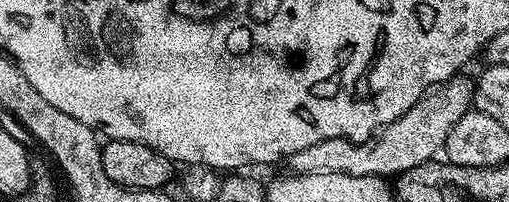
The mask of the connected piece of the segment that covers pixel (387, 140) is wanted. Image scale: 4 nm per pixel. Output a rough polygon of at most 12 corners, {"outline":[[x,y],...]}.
{"outline":[[454,77],[367,142],[318,140],[294,174],[388,180],[443,151],[473,109]]}

